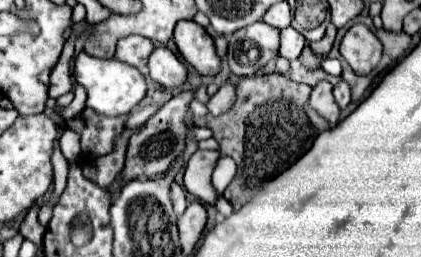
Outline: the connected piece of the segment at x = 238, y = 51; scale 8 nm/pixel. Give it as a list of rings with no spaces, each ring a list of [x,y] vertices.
[[[254,22],[228,36],[226,60],[230,70],[240,78],[256,74],[278,54],[278,34],[280,30],[266,22]]]

